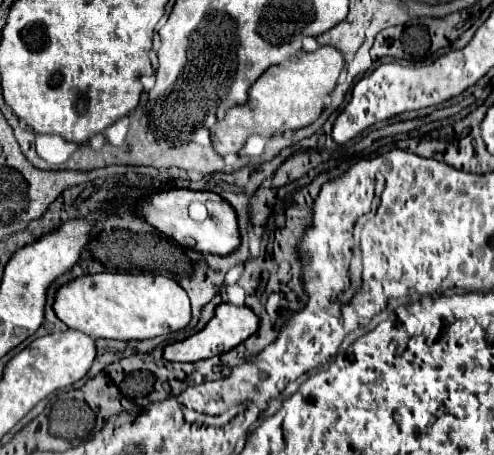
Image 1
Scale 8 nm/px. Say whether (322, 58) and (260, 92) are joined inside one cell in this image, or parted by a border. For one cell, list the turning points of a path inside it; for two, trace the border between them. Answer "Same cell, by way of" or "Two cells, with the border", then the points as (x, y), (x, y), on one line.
Same cell, by way of (295, 84)

